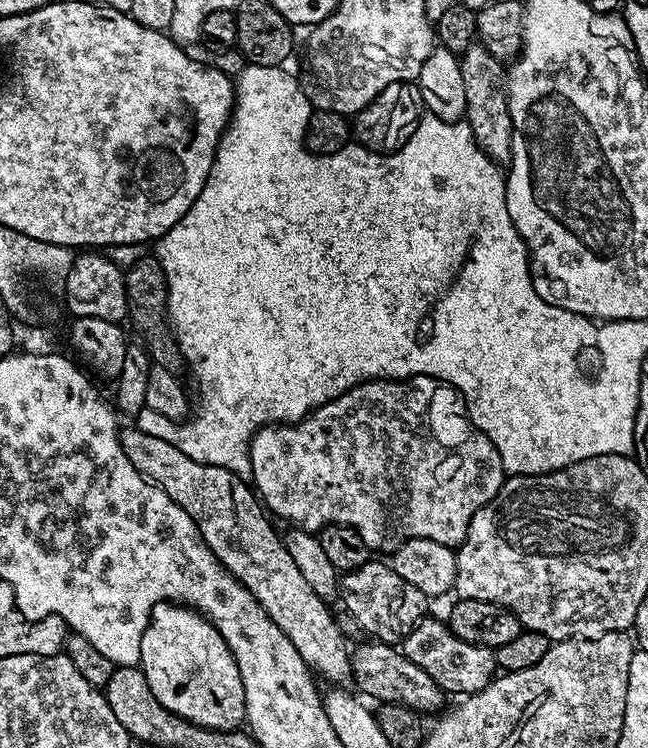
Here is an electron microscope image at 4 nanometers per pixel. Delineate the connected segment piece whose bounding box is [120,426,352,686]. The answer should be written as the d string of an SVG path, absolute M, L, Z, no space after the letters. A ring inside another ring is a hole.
M135 426L121 429L120 445L136 472L158 485L176 505L186 511L204 541L208 543L209 550L220 559L220 565L248 587L250 594L254 594L254 598L266 610L268 617L282 629L286 638L290 638L290 642L294 642L294 650L302 654L305 662L317 673L320 671L329 680L329 685L347 685L352 680L350 644L344 641L344 632L336 625L336 620L332 617L332 608L318 597L309 583L302 578L294 558L287 553L281 533L276 533L272 529L273 521L266 515L266 510L255 491L241 477L227 472L224 467L195 462L170 442L146 434Z

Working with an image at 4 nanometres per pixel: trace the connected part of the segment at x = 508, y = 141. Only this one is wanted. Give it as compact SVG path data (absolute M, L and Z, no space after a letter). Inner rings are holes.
M480 43L471 44L460 56L462 82L466 82L466 110L464 116L470 126L476 145L483 150L497 166L512 163L512 119L508 105L506 68L501 60L494 58L490 50Z

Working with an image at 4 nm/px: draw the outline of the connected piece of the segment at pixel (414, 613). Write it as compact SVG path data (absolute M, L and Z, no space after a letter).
M380 558L369 559L368 563L358 566L358 570L345 572L339 577L339 603L369 632L369 637L379 643L399 645L414 630L414 626L425 619L424 612L430 604L429 597L418 590L418 586L410 586L406 578L398 578L394 574L391 563L384 564Z

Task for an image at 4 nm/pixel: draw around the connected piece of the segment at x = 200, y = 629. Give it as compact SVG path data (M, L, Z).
M171 602L153 604L152 617L142 634L138 667L154 698L166 710L216 732L231 732L245 723L246 694L230 646L195 608Z

